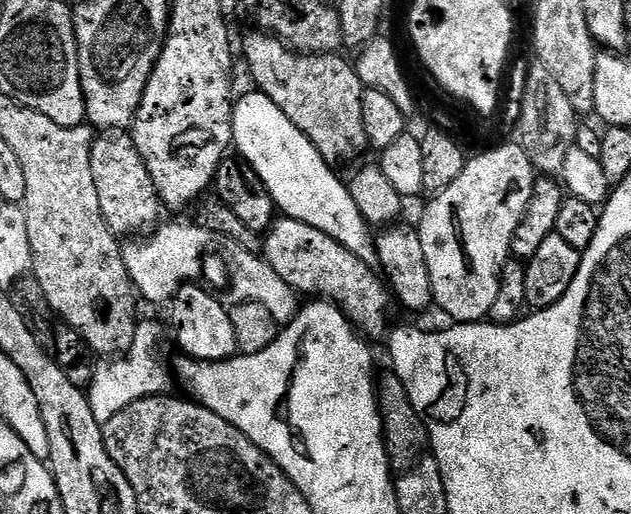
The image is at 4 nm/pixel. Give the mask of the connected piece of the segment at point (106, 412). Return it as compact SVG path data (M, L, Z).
M140 321L137 326L137 337L131 349L129 356L115 356L110 360L103 360L99 367L94 367L89 385L85 393L89 400L89 408L93 408L93 416L101 424L113 420L117 412L125 412L129 404L134 402L143 402L144 400L155 400L158 394L167 394L171 390L171 376L173 380L173 370L163 363L163 358L159 355L159 345L163 342L163 330L155 322Z

